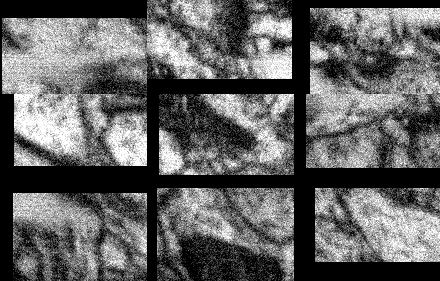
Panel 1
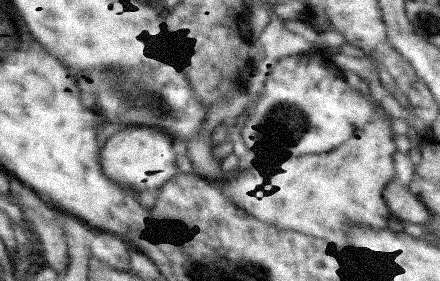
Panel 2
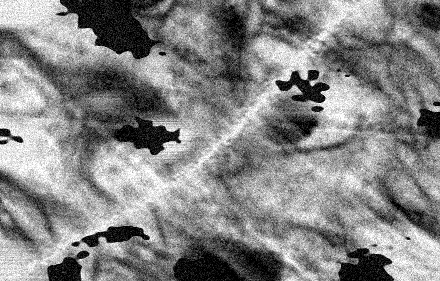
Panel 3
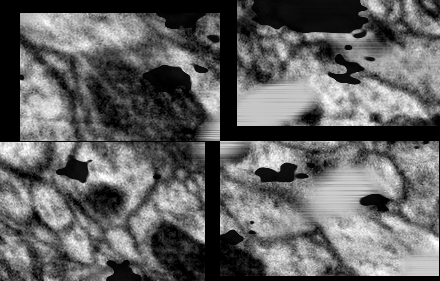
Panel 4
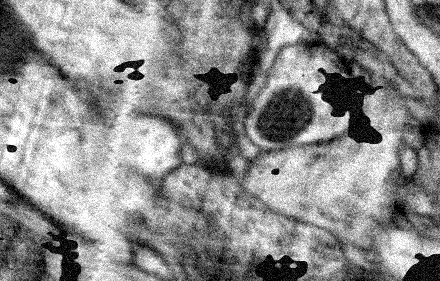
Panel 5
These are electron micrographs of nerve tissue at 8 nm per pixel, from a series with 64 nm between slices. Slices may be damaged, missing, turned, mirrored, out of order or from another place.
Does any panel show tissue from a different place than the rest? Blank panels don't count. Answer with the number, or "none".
none

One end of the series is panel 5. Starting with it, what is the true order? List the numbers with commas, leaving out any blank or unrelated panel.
5, 2, 3, 1, 4

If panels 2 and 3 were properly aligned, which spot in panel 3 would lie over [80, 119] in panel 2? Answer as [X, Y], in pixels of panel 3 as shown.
[72, 126]

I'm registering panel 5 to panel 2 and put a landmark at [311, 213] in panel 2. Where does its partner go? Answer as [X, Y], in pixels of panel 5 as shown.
[314, 204]

